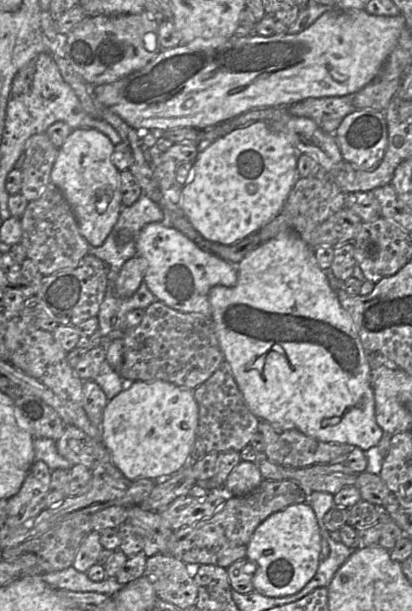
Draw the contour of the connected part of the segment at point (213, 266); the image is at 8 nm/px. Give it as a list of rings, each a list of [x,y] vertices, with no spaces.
[[[166,222],[145,225],[136,242],[137,255],[147,261],[144,282],[149,291],[166,306],[189,314],[211,317],[209,290],[216,285],[233,287],[238,280],[237,267],[205,251]]]

